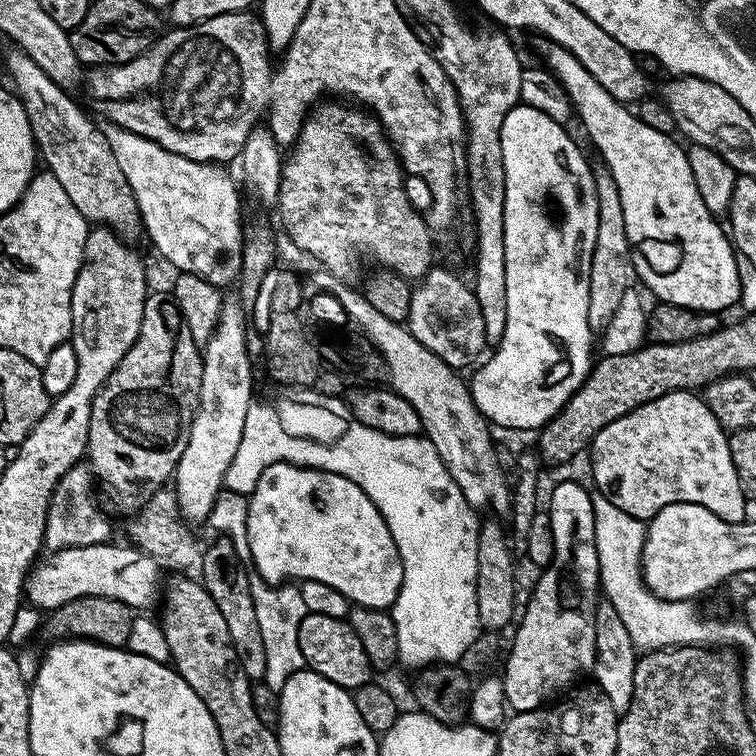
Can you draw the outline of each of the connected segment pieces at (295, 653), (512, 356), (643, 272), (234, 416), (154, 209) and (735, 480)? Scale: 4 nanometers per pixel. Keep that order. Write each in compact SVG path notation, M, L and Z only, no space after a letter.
M259 578L251 579L251 597L254 598L254 610L265 643L266 674L262 682L270 690L280 693L289 678L305 667L302 648L298 644L298 626L302 617L307 615L306 602L297 585L269 585Z
M521 103L512 108L510 114L506 114L506 122L502 122L502 166L506 170L506 210L504 211L504 245L506 246L506 330L504 331L504 336L499 344L495 345L493 352L496 353L494 353L492 357L489 355L487 359L475 369L477 372L473 374L472 380L470 376L472 397L478 406L478 410L483 414L484 419L495 425L497 429L499 429L498 427L534 428L534 430L542 429L548 421L554 419L554 417L566 407L568 400L575 395L576 391L578 391L581 386L583 386L584 381L588 378L588 374L594 365L594 357L592 358L592 339L594 339L594 333L590 326L590 322L588 321L588 303L590 302L590 262L592 261L592 251L594 250L594 238L598 238L598 194L596 193L596 173L593 165L588 165L587 158L580 153L579 146L568 137L568 130L569 129L565 127L565 125L554 122L550 118L546 118L546 114L542 114L542 110L534 110L530 106Z
M548 42L543 45L544 60L549 72L558 78L558 82L566 90L566 94L572 99L572 111L575 119L584 123L584 132L592 139L594 147L600 151L603 167L608 169L610 175L614 178L614 182L618 186L618 198L622 198L622 215L626 217L626 238L632 247L632 266L635 275L653 292L657 297L657 301L673 304L674 306L682 306L689 308L695 312L714 312L723 313L723 308L728 308L737 303L740 298L740 284L738 266L736 265L736 257L738 255L727 231L720 229L721 221L712 215L710 210L706 210L706 202L702 202L702 198L698 194L698 186L694 186L694 174L690 174L690 162L688 161L688 153L682 147L672 141L673 137L667 132L659 132L658 130L650 130L650 126L646 126L646 122L642 122L636 117L635 111L627 104L621 104L619 100L614 99L610 94L606 94L606 90L602 90L602 86L598 86L594 74L590 74L590 70L586 70L586 66L582 66L582 62L578 62L578 58L574 58L574 54L570 54L570 50L566 50L562 46Z
M226 302L222 306L218 326L214 330L210 342L203 345L202 348L204 365L202 366L200 397L194 414L194 422L190 426L190 438L186 442L186 450L178 462L174 477L180 514L188 522L191 520L207 521L211 514L216 496L224 488L226 470L230 468L234 454L238 452L238 442L242 442L242 430L246 426L246 410L250 410L254 399L254 393L252 393L252 364L254 364L254 360L249 356L246 346L244 316L246 316L245 309L241 308L239 303Z
M108 124L104 128L104 137L106 142L110 142L110 150L114 150L114 159L122 174L126 174L126 182L130 182L130 190L138 202L143 231L146 236L148 232L153 246L176 267L175 271L206 278L206 282L217 286L225 286L231 280L233 283L240 275L244 238L240 224L240 196L236 193L235 182L220 169L223 167L212 162L182 158L158 146L158 142L150 142L150 138L142 138L116 124Z
M695 391L666 393L665 396L654 398L653 401L646 401L644 405L640 405L636 409L630 410L629 413L623 414L617 420L610 422L592 440L590 455L592 454L592 480L596 483L595 491L601 496L610 498L610 502L614 502L614 506L618 506L618 510L626 510L626 514L630 514L634 518L645 522L656 516L658 510L662 510L662 506L670 506L685 500L687 504L706 506L706 510L718 514L718 518L722 518L726 522L734 522L735 524L745 523L744 499L746 499L746 493L744 487L740 485L738 470L734 466L734 458L730 458L728 437L729 433L720 425L718 418L714 418L712 411L708 409L707 400L701 398Z

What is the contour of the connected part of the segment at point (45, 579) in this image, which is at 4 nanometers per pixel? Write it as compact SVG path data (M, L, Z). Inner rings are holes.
M109 542L107 544L95 544L94 546L78 546L77 548L58 548L51 553L49 560L41 559L29 571L26 579L26 600L36 608L61 608L66 602L74 602L74 598L83 596L105 596L114 598L133 610L152 610L148 608L157 607L162 596L162 576L160 580L161 565L158 561L148 556L133 546L125 546Z

